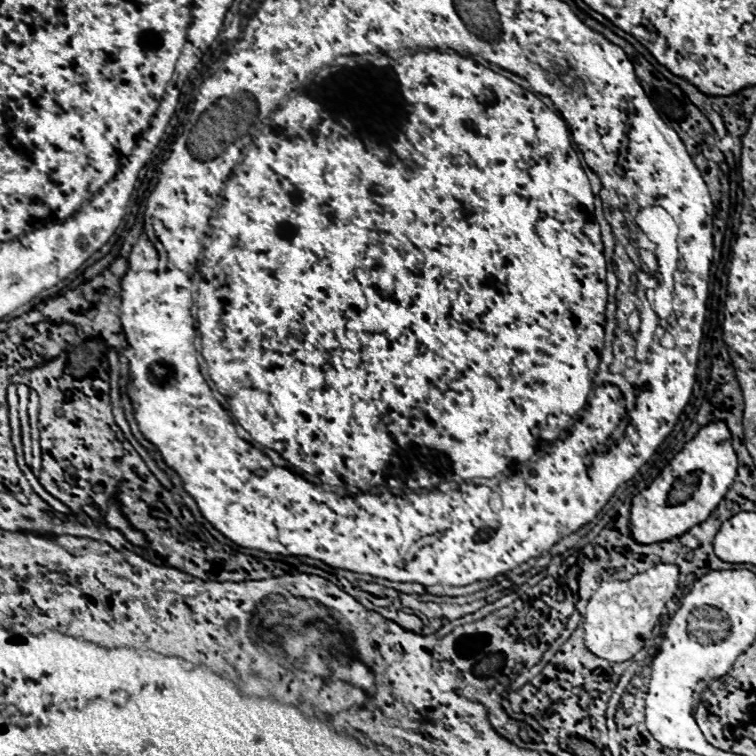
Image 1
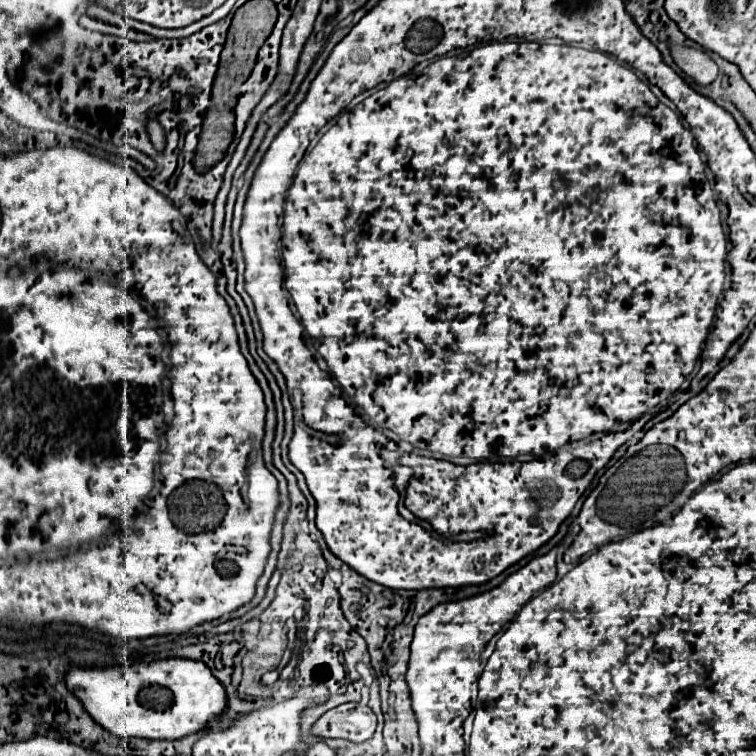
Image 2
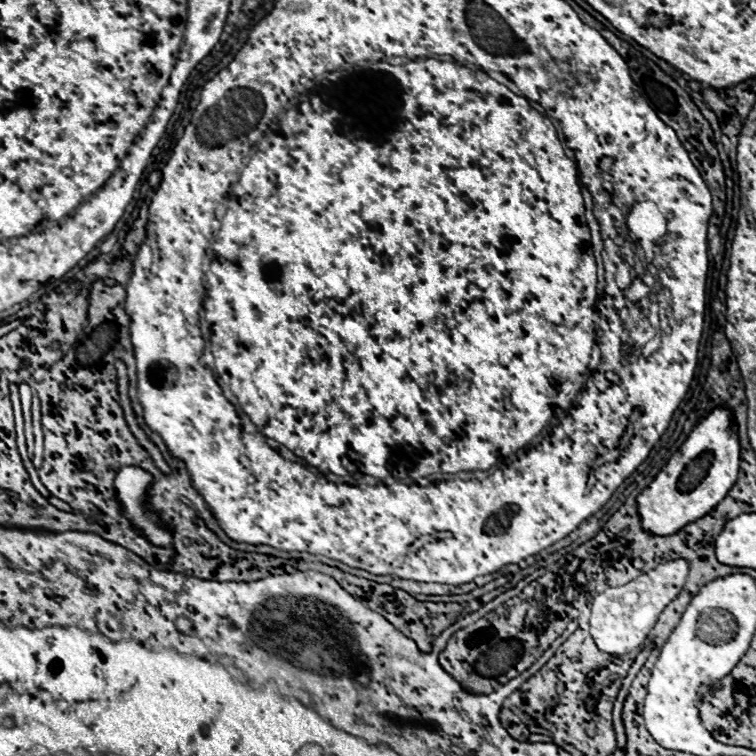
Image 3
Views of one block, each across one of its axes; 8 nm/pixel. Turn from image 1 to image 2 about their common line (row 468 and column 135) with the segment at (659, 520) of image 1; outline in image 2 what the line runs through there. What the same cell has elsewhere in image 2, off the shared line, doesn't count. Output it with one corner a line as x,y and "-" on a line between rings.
166,658
152,664
132,666
110,666
110,668
80,668
74,666
64,674
66,688
84,704
86,712
108,732
120,738
154,738
154,740
176,740
194,734
206,726
206,722
220,716
226,708
224,686
212,676
204,662

